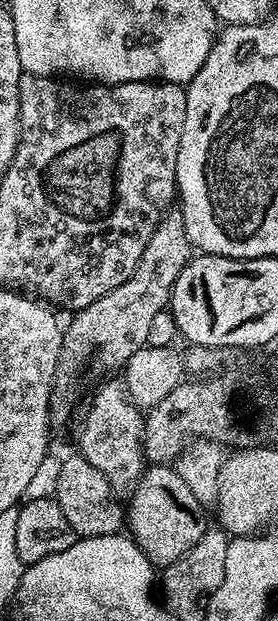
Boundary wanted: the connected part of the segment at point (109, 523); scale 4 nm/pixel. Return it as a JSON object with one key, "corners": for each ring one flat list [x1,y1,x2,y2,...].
{"corners":[[79,454,63,457,58,470,58,486,56,487,55,500,62,506,62,514,66,514,66,522,75,530,77,537,86,536,114,536,125,527,126,512,118,501,117,493,112,491,110,482,97,470,90,466,86,458]]}

